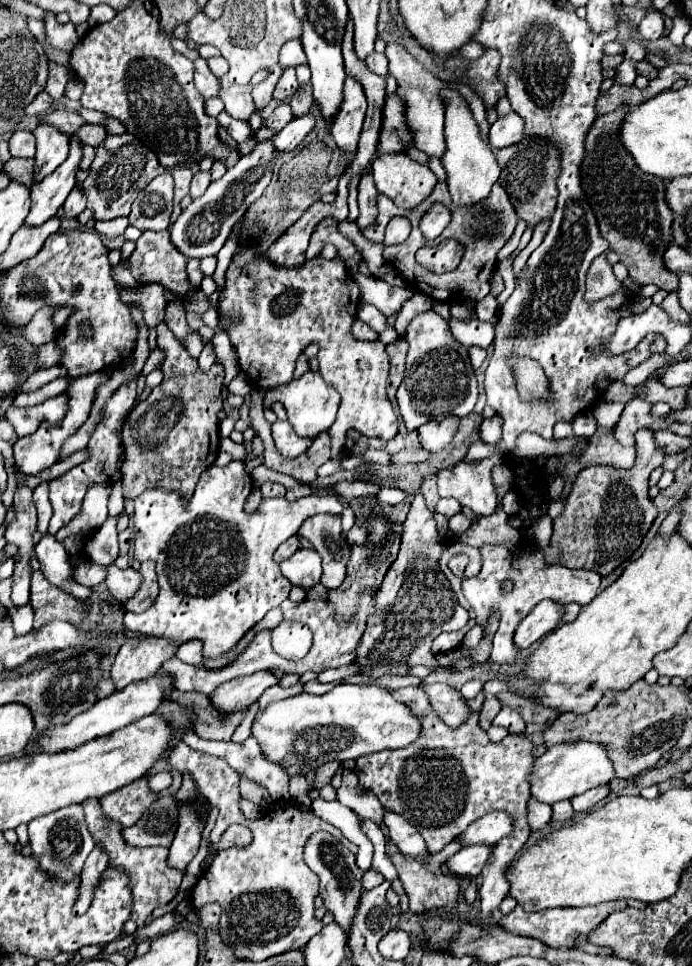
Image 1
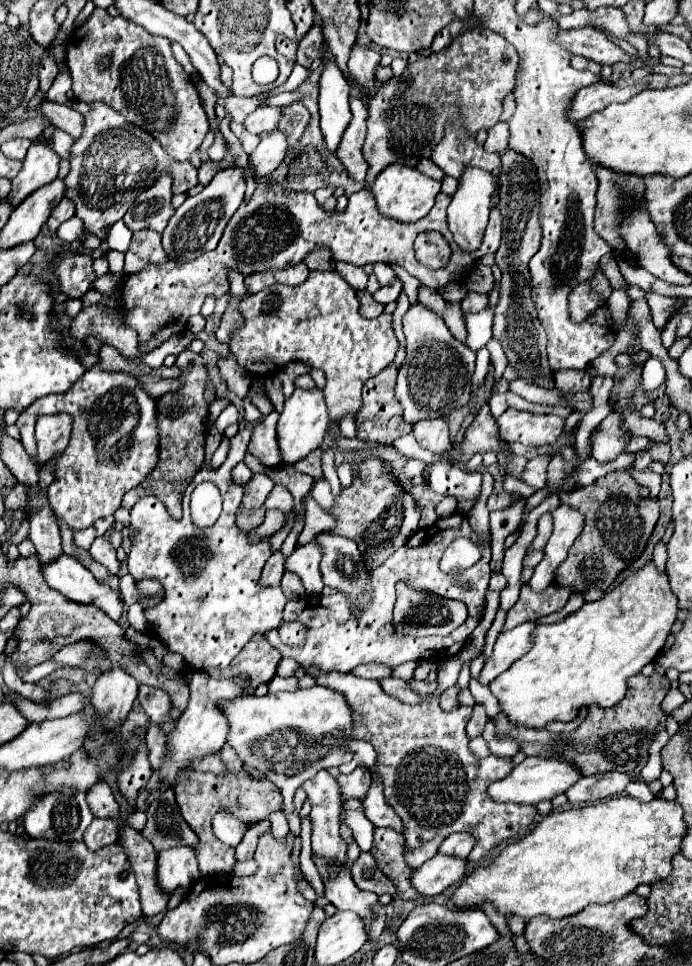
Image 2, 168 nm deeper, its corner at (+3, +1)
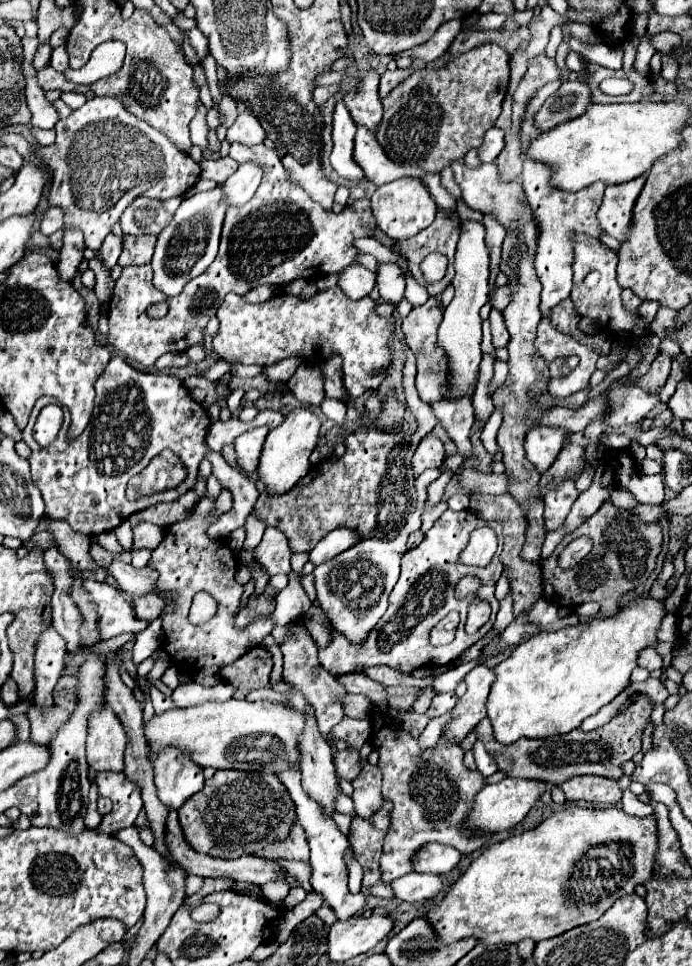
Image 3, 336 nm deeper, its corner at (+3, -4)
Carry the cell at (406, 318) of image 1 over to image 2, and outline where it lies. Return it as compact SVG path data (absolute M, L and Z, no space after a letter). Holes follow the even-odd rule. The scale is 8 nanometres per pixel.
M391 266L393 268L393 272L397 274L397 278L403 282L403 288L405 288L405 294L409 296L409 302L411 304L415 304L417 302L417 290L419 290L419 280L417 278L413 278L411 274L405 274L405 270L403 268L399 268L399 266Z

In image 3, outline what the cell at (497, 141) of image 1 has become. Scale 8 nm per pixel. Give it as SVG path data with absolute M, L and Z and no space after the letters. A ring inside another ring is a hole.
M491 127L485 135L483 135L483 145L477 147L477 155L481 159L481 163L493 163L497 159L497 155L503 149L503 131L497 127Z

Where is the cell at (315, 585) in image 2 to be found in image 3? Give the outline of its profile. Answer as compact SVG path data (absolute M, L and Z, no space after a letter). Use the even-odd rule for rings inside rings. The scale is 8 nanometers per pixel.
M339 527L335 531L331 531L327 537L323 537L317 547L309 553L311 561L315 565L321 565L325 561L329 561L331 557L343 553L345 549L349 549L353 543L357 543L361 537L357 537L357 533L353 533L353 529L349 527Z

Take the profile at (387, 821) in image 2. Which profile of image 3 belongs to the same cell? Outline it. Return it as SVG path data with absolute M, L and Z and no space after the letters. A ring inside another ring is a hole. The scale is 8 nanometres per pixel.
M369 741L359 749L361 773L351 781L351 785L353 785L351 799L355 803L355 813L365 819L371 817L383 805L381 771L379 771L379 767L373 767L367 763L367 757L371 751L373 751L373 745L369 745Z

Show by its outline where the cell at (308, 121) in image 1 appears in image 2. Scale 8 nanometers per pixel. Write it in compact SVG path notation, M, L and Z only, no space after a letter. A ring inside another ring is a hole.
M273 130L259 142L259 146L251 152L249 158L255 168L255 174L265 176L283 162L285 154L287 154L287 136L281 130Z

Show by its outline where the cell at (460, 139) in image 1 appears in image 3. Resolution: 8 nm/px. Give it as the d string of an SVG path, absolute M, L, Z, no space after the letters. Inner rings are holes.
M463 221L457 255L455 255L455 279L453 279L455 297L445 307L445 317L443 317L443 323L439 325L439 337L437 337L437 345L441 345L445 359L447 359L447 369L449 369L449 377L445 377L443 399L451 399L451 401L457 401L459 393L461 393L461 397L473 395L473 391L475 391L473 387L475 387L479 363L481 363L479 309L487 303L487 295L489 295L489 287L487 287L489 253L487 253L487 245L483 239L485 239L483 223Z

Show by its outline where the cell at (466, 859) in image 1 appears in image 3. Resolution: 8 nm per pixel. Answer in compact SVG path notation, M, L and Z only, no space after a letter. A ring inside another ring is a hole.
M407 873L405 877L399 877L397 881L389 883L395 897L399 901L423 901L435 897L443 889L443 877L441 875L425 875L425 873Z

